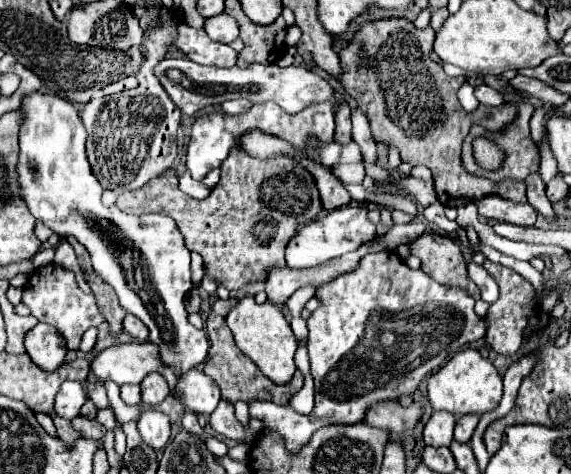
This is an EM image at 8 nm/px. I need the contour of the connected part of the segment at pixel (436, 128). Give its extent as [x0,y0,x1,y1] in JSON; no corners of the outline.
[338,18,526,208]

